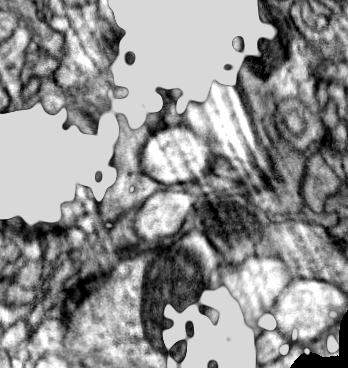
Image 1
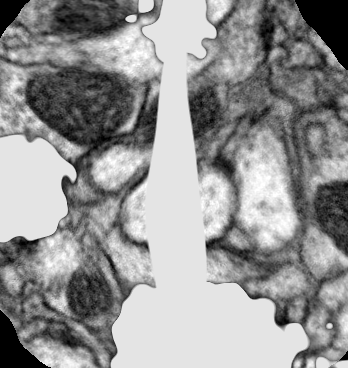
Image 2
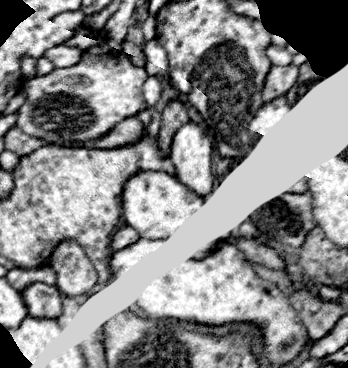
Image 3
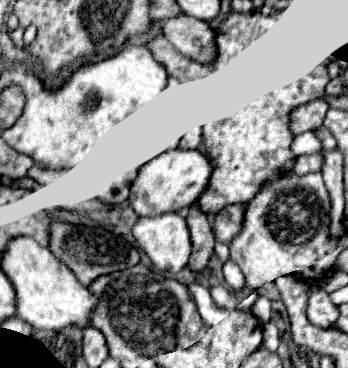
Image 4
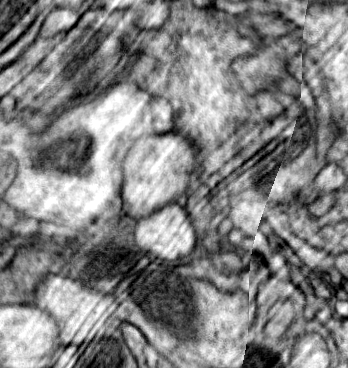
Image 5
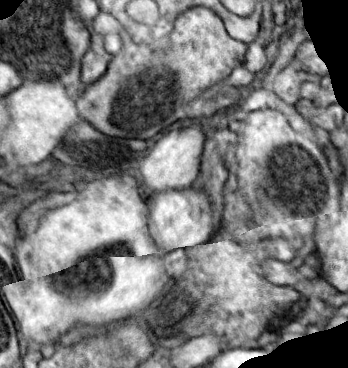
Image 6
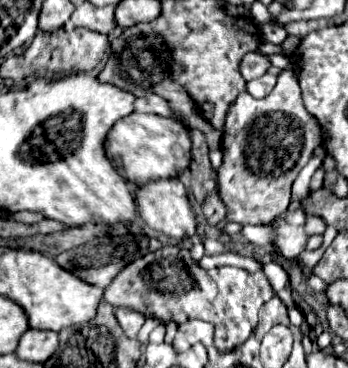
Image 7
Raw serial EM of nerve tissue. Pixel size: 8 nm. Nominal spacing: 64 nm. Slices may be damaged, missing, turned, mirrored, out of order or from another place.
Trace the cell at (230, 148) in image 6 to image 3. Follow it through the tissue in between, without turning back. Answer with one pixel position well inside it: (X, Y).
(125, 130)

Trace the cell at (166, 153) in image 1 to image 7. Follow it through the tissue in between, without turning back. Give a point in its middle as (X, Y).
(150, 144)

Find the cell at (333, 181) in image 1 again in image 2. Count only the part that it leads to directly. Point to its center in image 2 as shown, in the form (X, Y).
(274, 56)

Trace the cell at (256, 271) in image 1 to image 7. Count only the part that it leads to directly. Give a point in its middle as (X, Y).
(55, 299)

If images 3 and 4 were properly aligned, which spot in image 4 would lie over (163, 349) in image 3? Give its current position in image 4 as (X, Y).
(109, 28)

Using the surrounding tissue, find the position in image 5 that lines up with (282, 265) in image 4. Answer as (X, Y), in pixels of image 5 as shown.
(288, 181)

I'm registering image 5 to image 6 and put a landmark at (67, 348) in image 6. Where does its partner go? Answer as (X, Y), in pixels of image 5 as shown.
(29, 94)

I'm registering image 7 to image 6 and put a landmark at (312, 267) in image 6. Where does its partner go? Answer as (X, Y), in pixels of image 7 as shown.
(289, 64)

